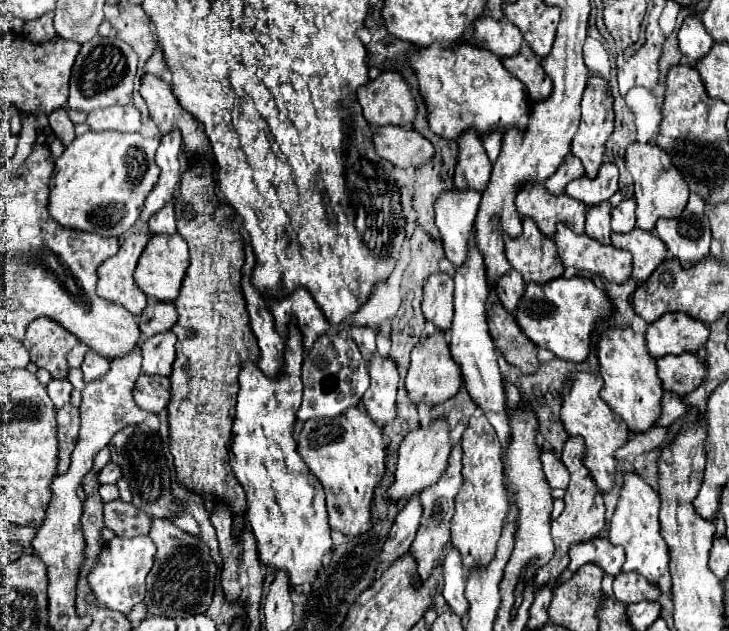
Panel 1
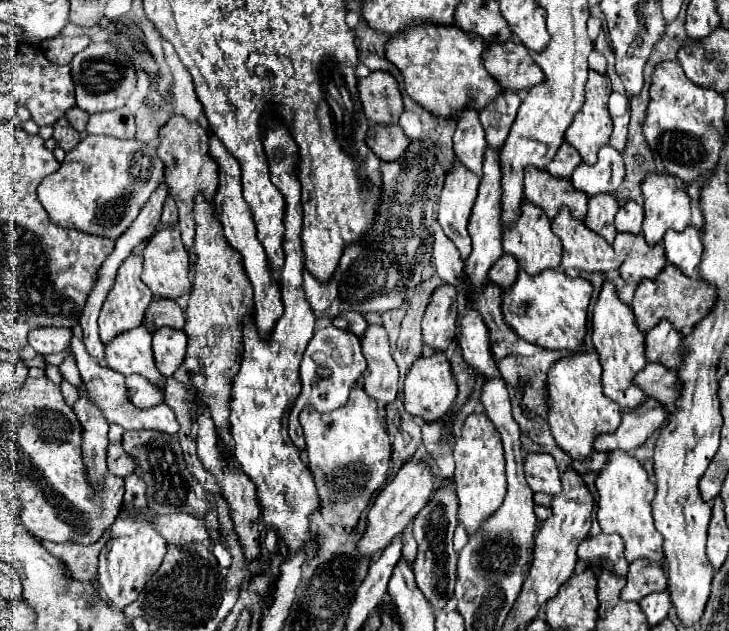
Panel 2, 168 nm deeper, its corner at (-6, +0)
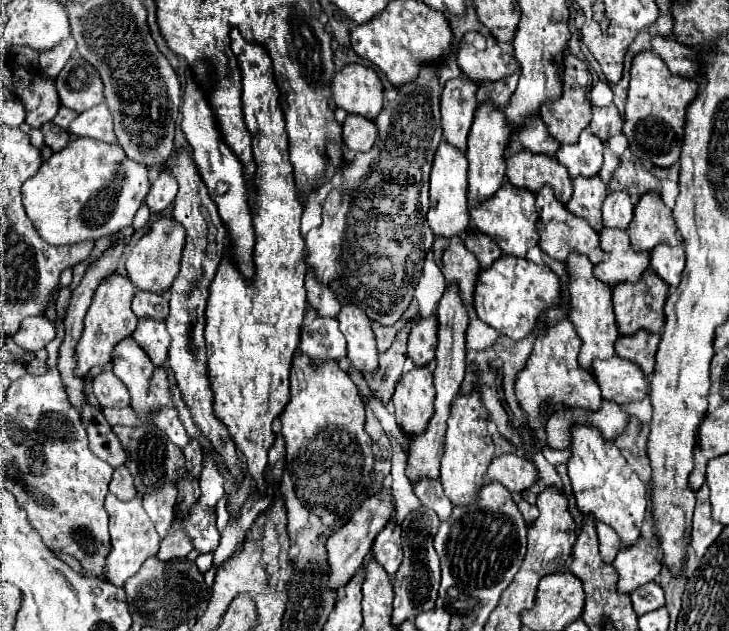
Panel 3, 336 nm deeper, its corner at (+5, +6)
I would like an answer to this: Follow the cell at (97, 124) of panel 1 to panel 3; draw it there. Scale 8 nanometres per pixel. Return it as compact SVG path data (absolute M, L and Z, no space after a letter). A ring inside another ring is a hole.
M105 103L79 113L69 129L71 135L75 137L91 137L91 139L99 139L105 143L113 143L115 141L115 133L113 133L113 117L109 115L109 109Z

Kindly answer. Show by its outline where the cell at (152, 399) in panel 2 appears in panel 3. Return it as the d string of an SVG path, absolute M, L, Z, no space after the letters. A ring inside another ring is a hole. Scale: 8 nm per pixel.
M111 371L93 379L93 395L101 407L129 407L129 391Z

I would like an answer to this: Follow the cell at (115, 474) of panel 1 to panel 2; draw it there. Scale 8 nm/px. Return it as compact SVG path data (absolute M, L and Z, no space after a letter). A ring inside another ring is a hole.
M110 445L108 447L108 471L116 477L126 477L134 471L132 457L122 449L122 445Z

